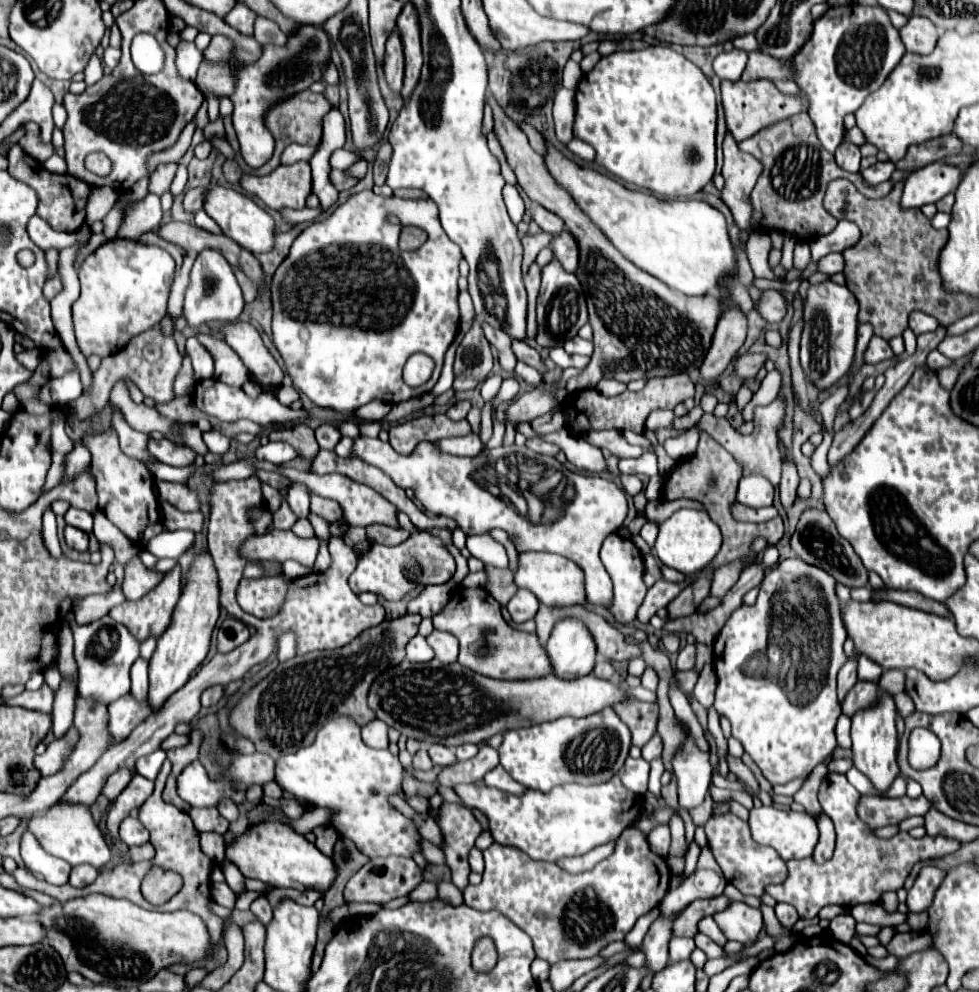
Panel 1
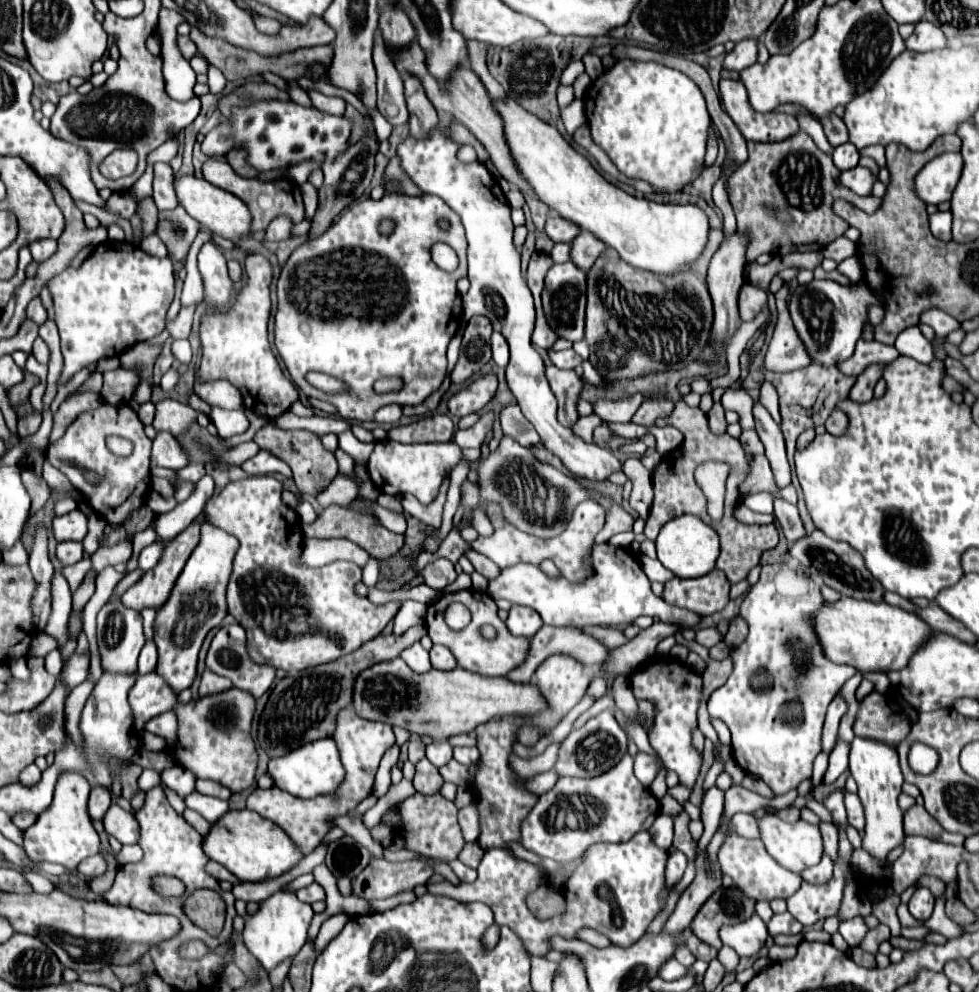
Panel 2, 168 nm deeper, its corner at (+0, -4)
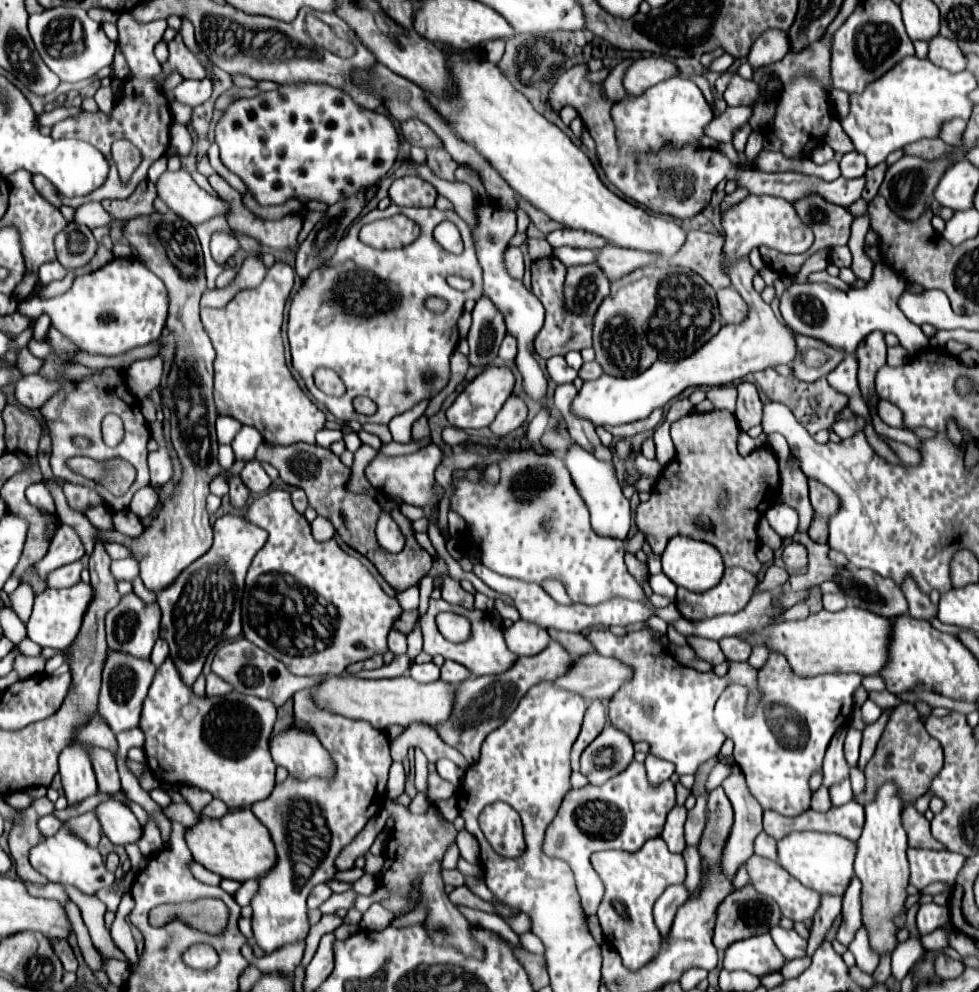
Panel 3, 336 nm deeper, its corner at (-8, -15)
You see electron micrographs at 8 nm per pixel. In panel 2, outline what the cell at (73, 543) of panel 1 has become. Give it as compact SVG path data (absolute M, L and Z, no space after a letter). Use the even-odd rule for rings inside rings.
M63 541L57 545L57 557L63 565L73 565L83 557L83 545L77 541Z

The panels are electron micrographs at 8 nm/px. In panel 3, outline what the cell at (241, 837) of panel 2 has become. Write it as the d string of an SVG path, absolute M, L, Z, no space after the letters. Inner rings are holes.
M249 808L227 812L221 820L209 820L207 816L199 816L197 824L187 828L185 842L195 862L203 864L207 870L219 874L221 878L231 878L237 882L261 878L269 868L275 866L277 860L269 832Z

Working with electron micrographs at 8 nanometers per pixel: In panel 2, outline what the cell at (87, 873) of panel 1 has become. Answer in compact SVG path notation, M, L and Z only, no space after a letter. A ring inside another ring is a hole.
M101 855L87 857L85 861L79 863L77 871L79 871L81 875L85 875L85 877L97 877L97 875L101 875L101 873L105 871L105 861L103 861Z

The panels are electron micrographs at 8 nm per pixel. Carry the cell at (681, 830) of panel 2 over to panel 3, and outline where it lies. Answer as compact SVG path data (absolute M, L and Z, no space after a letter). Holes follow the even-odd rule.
M697 796L695 808L689 810L689 814L687 814L685 840L691 846L695 846L699 842L699 836L703 832L703 826L705 826L705 804L707 804L707 796Z

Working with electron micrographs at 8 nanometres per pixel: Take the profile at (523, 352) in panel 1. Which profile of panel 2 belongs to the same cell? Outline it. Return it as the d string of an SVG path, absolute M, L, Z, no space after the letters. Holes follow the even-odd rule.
M555 365L545 367L545 377L559 401L559 411L557 411L557 421L565 427L573 427L575 421L579 419L577 415L577 399L581 393L581 377L575 371L561 371Z

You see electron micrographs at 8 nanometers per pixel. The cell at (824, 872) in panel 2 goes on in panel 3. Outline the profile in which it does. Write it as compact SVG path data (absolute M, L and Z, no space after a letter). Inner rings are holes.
M823 896L821 908L815 916L813 928L811 928L811 936L809 936L809 946L807 946L807 956L813 956L813 952L821 946L821 942L825 940L825 934L829 932L833 920L841 914L841 898L837 896Z

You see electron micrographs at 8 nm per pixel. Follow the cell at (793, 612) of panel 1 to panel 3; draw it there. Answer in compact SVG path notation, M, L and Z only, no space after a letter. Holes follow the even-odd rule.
M771 654L769 662L759 670L759 686L763 690L763 700L753 718L745 716L747 690L741 686L729 686L715 704L715 720L719 730L735 742L733 758L741 766L747 786L757 802L765 810L779 812L783 816L799 816L811 808L811 788L809 776L821 768L825 750L837 732L837 728L849 724L853 712L853 690L861 684L861 675L856 673L820 675L817 678L799 678L791 672L787 660L779 654Z

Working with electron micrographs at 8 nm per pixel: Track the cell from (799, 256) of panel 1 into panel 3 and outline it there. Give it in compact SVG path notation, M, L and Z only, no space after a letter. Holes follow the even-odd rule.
M797 334L797 358L793 360L791 368L799 380L813 382L821 376L827 376L845 356L839 348L825 344L823 340L809 338Z

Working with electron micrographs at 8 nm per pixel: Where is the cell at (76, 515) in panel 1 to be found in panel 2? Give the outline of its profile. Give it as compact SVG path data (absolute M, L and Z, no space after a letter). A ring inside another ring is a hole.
M77 509L53 519L57 541L83 541L87 535L87 517Z

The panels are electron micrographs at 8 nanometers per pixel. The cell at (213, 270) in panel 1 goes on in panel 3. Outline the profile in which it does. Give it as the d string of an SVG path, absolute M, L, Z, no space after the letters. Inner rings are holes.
M215 232L211 236L211 254L215 262L225 264L237 250L239 250L239 242L235 236L229 236L225 232Z

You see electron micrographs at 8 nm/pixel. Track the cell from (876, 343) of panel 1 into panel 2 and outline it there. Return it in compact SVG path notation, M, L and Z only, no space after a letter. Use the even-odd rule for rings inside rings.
M859 339L853 357L849 361L839 363L839 369L843 373L847 373L847 375L861 375L869 365L875 365L875 363L891 363L897 357L899 357L899 353L891 345L883 345L879 341Z

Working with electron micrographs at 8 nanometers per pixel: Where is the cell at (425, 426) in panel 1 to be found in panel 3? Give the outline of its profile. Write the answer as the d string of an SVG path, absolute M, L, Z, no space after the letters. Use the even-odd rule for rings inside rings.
M421 416L419 420L415 420L415 424L413 424L413 438L419 440L419 438L429 436L429 434L431 434L431 430L429 430L429 422L427 422L427 418Z

